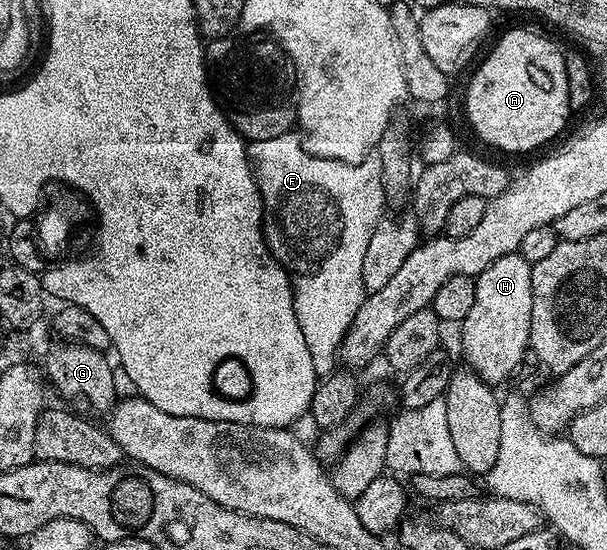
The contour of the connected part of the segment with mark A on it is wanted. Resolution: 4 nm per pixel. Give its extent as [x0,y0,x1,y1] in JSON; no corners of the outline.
[465,28,571,152]

